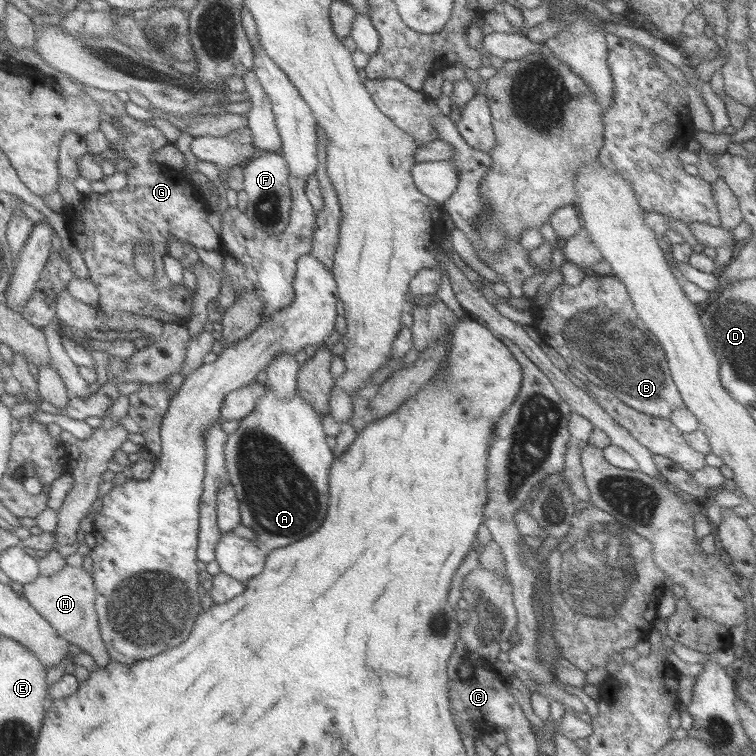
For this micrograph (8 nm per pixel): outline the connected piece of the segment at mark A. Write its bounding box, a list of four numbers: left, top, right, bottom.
[224,383,335,552]

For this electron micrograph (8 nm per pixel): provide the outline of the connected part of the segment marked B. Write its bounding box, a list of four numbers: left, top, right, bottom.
[528,272,685,418]

